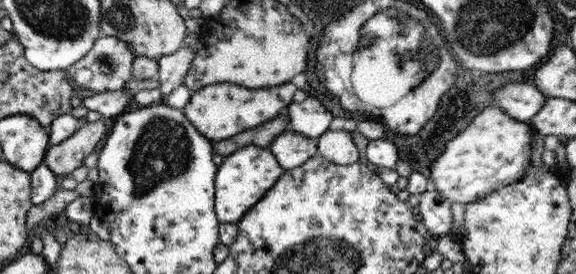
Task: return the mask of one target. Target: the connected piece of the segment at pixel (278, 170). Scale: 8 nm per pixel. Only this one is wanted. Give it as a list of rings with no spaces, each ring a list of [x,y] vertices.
[[[244,146],[223,157],[214,178],[214,213],[219,223],[237,223],[246,210],[253,207],[284,170],[267,148]]]

